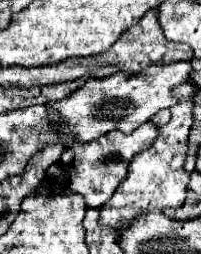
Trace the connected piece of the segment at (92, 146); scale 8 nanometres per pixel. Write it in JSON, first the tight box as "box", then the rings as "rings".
{"box":[61,122,157,208],"rings":[[[145,122],[137,130],[133,130],[133,134],[121,134],[113,130],[89,144],[73,144],[65,148],[65,152],[61,154],[61,164],[69,174],[69,188],[81,194],[89,208],[101,208],[113,196],[117,184],[121,184],[121,180],[125,178],[131,158],[149,148],[155,138],[157,126]]]}

